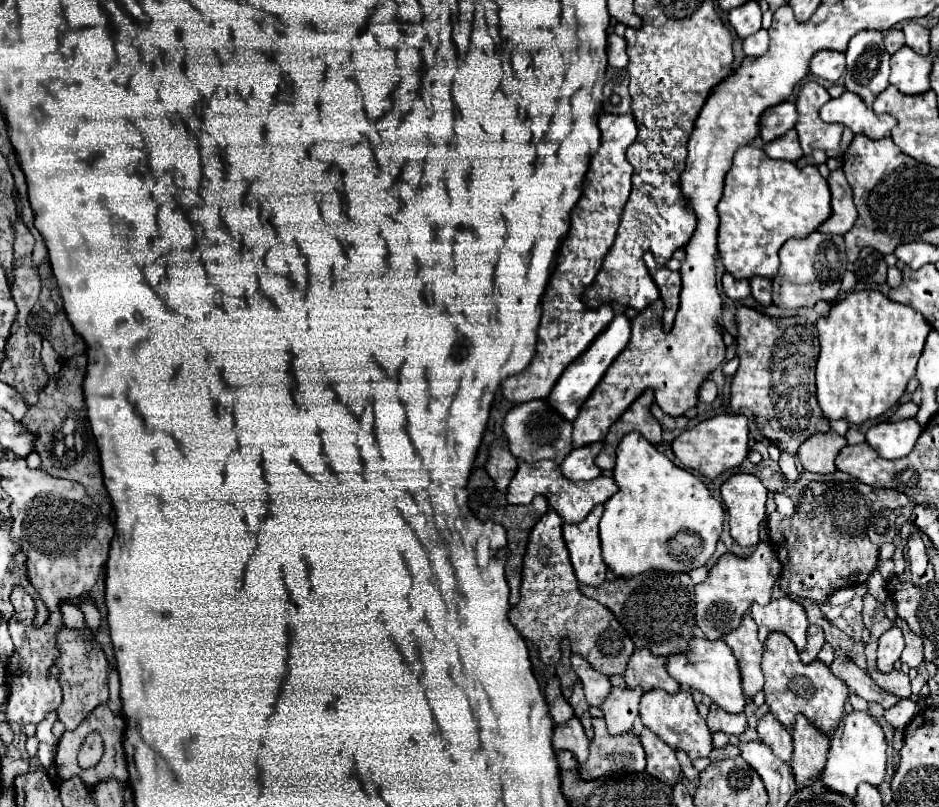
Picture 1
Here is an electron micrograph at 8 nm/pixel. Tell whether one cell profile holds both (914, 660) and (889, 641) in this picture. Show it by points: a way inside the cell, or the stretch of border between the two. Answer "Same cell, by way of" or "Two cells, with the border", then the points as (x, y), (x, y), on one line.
Two cells, with the border (894, 626), (897, 626), (899, 627), (899, 629), (901, 629), (905, 640), (905, 650), (903, 651), (903, 654), (901, 655), (900, 659)

